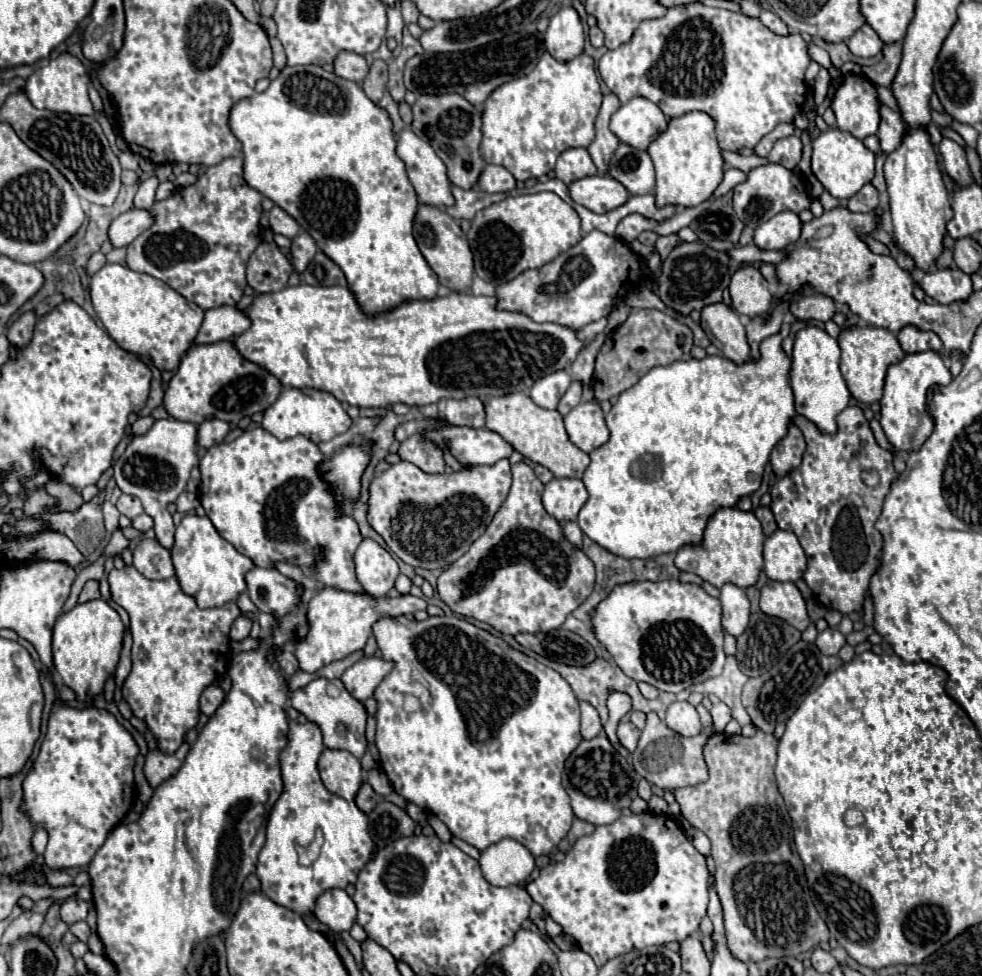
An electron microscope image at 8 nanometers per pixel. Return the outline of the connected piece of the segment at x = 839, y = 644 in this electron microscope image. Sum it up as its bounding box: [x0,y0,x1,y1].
[816,629,846,655]

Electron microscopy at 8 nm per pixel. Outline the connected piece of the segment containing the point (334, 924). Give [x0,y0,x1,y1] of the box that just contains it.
[312,889,356,933]

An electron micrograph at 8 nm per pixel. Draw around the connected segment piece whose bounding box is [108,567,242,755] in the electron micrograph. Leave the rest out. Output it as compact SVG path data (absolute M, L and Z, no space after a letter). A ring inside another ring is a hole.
M134 567L122 571L112 569L108 573L110 595L130 615L132 631L132 671L122 685L122 697L130 705L134 717L142 719L154 735L158 749L172 755L184 741L184 735L198 725L200 719L200 695L206 687L214 685L218 677L226 673L230 661L230 627L242 615L236 603L226 603L216 609L200 609L196 599L182 591L176 577L164 581L150 581Z

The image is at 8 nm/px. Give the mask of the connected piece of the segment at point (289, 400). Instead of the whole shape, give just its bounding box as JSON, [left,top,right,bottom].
[260,387,352,445]

